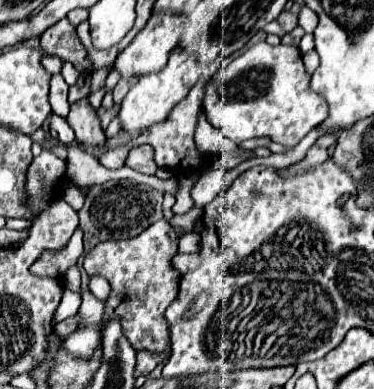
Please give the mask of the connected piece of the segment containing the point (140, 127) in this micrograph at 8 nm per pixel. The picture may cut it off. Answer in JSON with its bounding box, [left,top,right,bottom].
[118,48,200,136]

